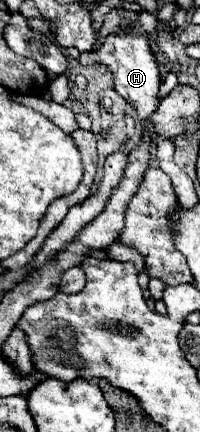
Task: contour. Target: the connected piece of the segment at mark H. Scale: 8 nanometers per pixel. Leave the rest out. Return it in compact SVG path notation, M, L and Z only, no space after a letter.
M132 24L128 26L128 30L108 34L102 48L94 52L94 54L89 54L89 52L81 53L79 62L85 66L95 63L106 64L110 68L112 76L114 76L114 90L122 98L126 98L128 102L134 104L134 110L136 110L140 122L144 124L144 120L148 116L152 116L152 112L156 110L156 104L158 104L158 88L160 88L158 66L156 66L156 60L154 60L154 56L150 52L148 38L142 36Z

